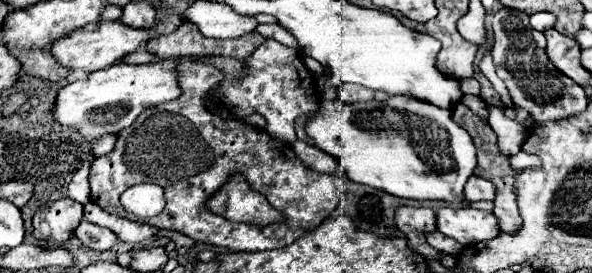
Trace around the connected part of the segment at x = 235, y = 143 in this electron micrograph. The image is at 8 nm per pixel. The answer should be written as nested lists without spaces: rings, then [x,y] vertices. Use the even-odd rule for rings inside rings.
[[[191,60],[181,62],[181,98],[141,112],[129,128],[119,132],[115,150],[105,156],[97,156],[91,162],[91,202],[109,214],[117,214],[155,228],[175,230],[193,238],[195,242],[229,248],[233,252],[273,250],[287,246],[305,230],[317,226],[321,218],[327,218],[339,206],[341,196],[345,194],[345,184],[339,176],[321,174],[307,168],[287,142],[271,138],[265,134],[265,130],[253,128],[239,118],[221,118],[209,112],[205,108],[205,96],[221,80],[221,76],[223,74],[209,64]],[[235,172],[241,172],[245,180],[269,200],[273,208],[285,214],[285,224],[265,228],[235,224],[217,214],[211,214],[205,208],[205,200]],[[139,182],[153,182],[163,186],[167,204],[159,216],[137,218],[135,214],[123,210],[119,204],[119,196],[129,186]]]

